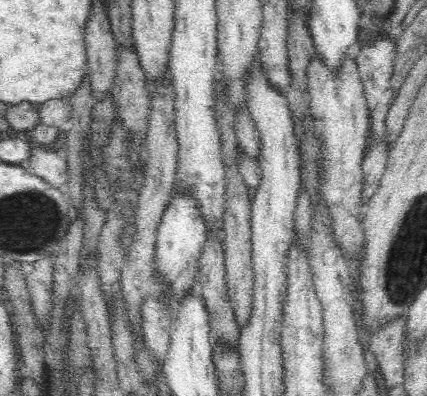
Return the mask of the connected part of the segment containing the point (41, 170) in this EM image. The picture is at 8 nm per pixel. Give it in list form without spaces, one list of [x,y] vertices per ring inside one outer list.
[[[50,146],[47,149],[33,148],[26,161],[30,173],[43,178],[50,186],[63,189],[68,180],[66,159],[58,156]]]

